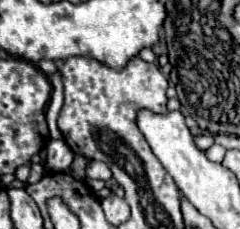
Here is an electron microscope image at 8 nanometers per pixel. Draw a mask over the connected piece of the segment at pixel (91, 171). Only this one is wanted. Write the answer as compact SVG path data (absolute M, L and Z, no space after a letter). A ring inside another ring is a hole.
M90 161L88 163L86 179L102 179L102 181L106 181L110 177L112 177L112 173L110 173L110 169L102 161Z

